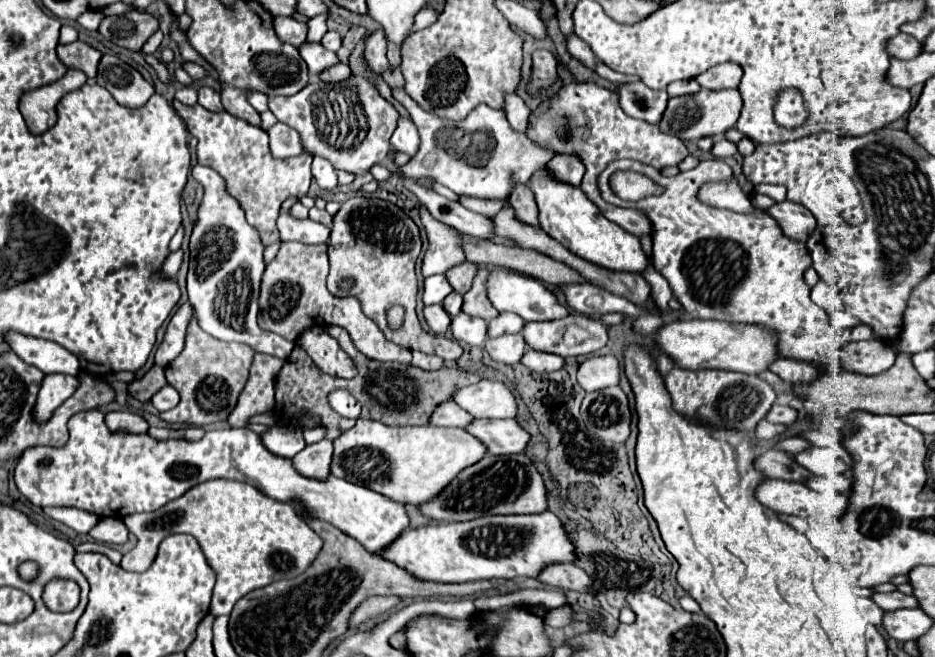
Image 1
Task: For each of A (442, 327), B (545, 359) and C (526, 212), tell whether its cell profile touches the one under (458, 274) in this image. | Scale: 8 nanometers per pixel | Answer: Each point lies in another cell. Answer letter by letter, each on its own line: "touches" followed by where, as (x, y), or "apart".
A: apart
B: apart
C: apart

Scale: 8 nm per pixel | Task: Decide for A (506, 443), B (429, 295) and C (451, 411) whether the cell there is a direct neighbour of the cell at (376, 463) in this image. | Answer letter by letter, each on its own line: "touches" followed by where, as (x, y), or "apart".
A: touches (476, 438)
B: apart
C: touches (446, 426)

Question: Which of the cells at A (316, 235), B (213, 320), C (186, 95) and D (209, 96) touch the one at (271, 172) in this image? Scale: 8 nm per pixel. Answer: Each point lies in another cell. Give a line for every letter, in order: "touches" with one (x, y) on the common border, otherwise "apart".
A: touches (279, 213)
B: touches (235, 199)
C: touches (185, 103)
D: touches (208, 109)

